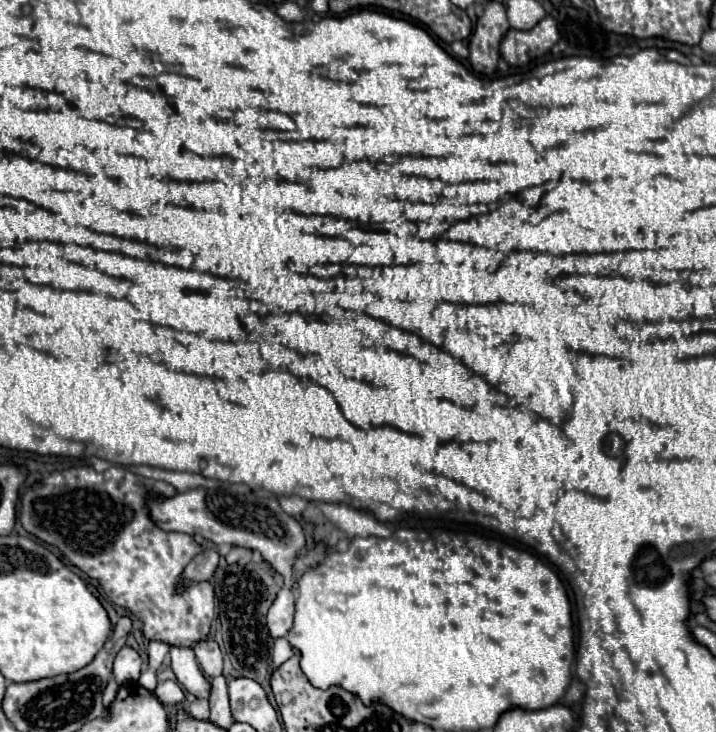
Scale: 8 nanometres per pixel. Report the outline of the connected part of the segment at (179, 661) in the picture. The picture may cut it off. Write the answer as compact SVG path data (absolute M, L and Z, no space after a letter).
M170 648L172 670L178 682L196 698L210 698L210 682L198 668L192 648Z

